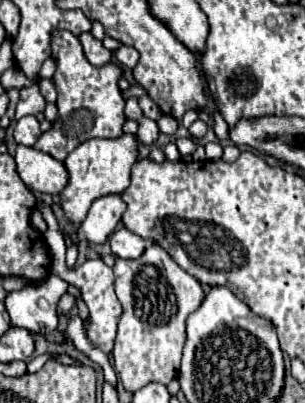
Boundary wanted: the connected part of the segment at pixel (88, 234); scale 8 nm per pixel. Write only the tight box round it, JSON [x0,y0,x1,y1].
[66,194,126,268]

